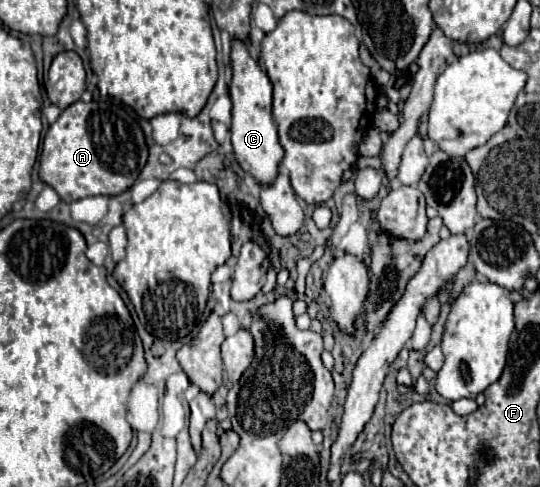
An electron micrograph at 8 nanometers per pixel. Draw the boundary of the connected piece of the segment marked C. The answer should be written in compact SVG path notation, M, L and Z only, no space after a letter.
M239 40L231 44L231 62L233 62L233 80L229 84L233 100L233 122L231 122L231 142L239 166L249 172L257 184L273 182L279 174L279 164L283 160L283 148L277 138L277 126L271 116L271 82L259 64L249 56L247 46Z

